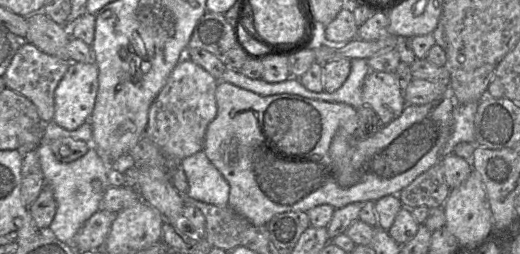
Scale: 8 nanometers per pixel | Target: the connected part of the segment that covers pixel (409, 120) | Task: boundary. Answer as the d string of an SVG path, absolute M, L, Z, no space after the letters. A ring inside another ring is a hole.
M218 81L215 98L217 114L207 127L203 150L229 183L229 207L256 226L266 225L275 215L284 212L308 212L322 204L340 209L355 202L365 203L387 195L398 195L416 177L441 160L441 150L451 133L455 107L453 89L447 87L442 96L428 104L406 104L398 118L368 135L367 123L359 130L357 109L345 103L287 93L260 96L223 81ZM336 133L342 134L352 146L352 164L359 172L359 181L348 188L341 187L331 171L329 148Z

